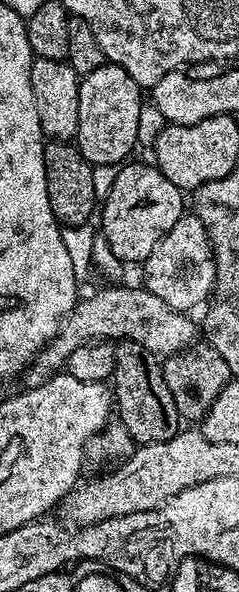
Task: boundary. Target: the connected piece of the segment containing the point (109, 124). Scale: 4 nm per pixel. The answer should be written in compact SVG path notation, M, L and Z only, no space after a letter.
M112 63L95 67L95 71L86 73L81 77L81 86L79 87L79 127L77 128L75 144L77 150L83 155L83 159L87 159L90 165L120 166L128 158L125 156L133 148L138 148L139 111L143 104L141 93L143 93L142 86L137 85L135 79L131 79L131 75L127 75L127 71L123 71L123 67Z

